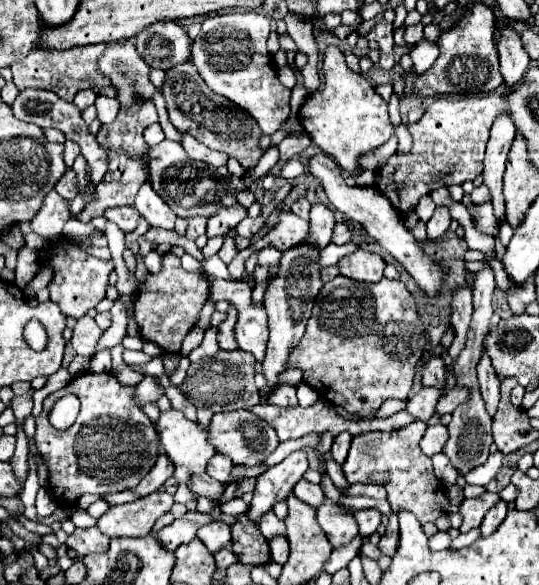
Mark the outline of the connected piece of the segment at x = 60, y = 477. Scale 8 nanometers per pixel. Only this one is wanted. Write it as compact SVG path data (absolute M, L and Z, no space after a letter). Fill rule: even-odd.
M86 372L74 380L70 380L62 390L50 394L44 400L44 408L40 412L40 416L36 418L36 448L40 452L42 458L46 458L48 462L48 472L50 472L50 490L56 496L60 506L74 506L76 498L82 494L104 494L104 492L122 492L122 490L130 490L134 488L154 466L156 458L158 458L158 450L160 450L160 438L158 432L154 428L154 424L148 420L148 416L136 408L136 404L132 404L132 388L124 388L118 384L118 380L110 374L110 372ZM66 394L76 394L80 398L80 414L76 418L76 422L68 428L68 430L58 430L50 424L48 414L52 410L52 406L56 404L58 398L66 396ZM130 456L138 456L138 460L142 460L142 464L134 466L134 458Z

